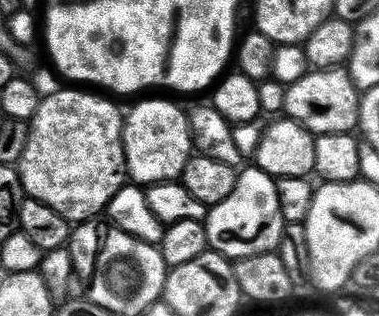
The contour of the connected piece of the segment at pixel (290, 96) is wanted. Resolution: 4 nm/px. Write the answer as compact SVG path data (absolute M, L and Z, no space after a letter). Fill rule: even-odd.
M310 70L299 81L288 84L285 93L284 114L296 123L301 123L315 137L356 132L361 122L361 95L351 81L348 70Z

